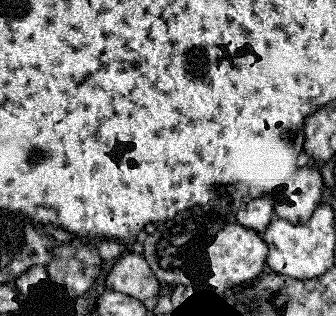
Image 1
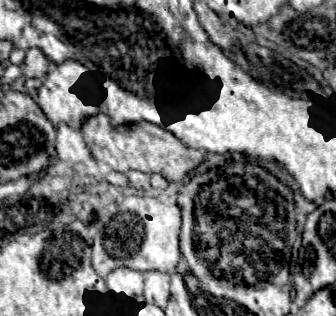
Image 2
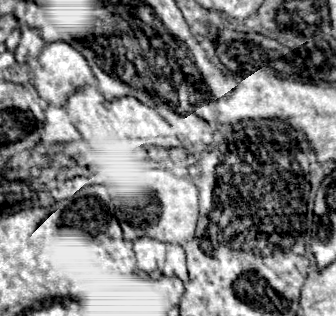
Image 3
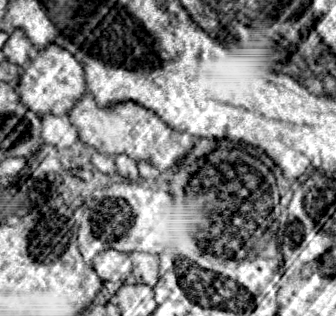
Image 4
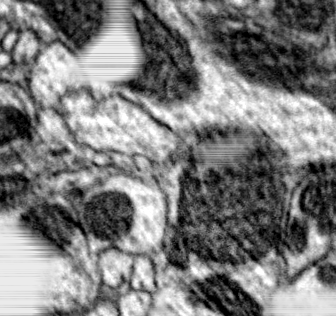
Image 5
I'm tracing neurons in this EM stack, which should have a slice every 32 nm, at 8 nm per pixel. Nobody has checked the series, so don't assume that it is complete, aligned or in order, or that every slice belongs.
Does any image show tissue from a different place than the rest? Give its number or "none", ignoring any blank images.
1

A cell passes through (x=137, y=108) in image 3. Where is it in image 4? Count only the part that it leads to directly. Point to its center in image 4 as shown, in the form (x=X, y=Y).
(x=127, y=129)

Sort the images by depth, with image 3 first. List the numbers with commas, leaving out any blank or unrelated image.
3, 5, 2, 4

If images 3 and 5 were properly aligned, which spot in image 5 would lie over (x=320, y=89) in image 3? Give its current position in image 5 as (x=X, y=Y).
(x=294, y=96)

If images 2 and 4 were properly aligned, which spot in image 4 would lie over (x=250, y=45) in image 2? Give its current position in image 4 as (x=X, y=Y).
(x=229, y=22)

